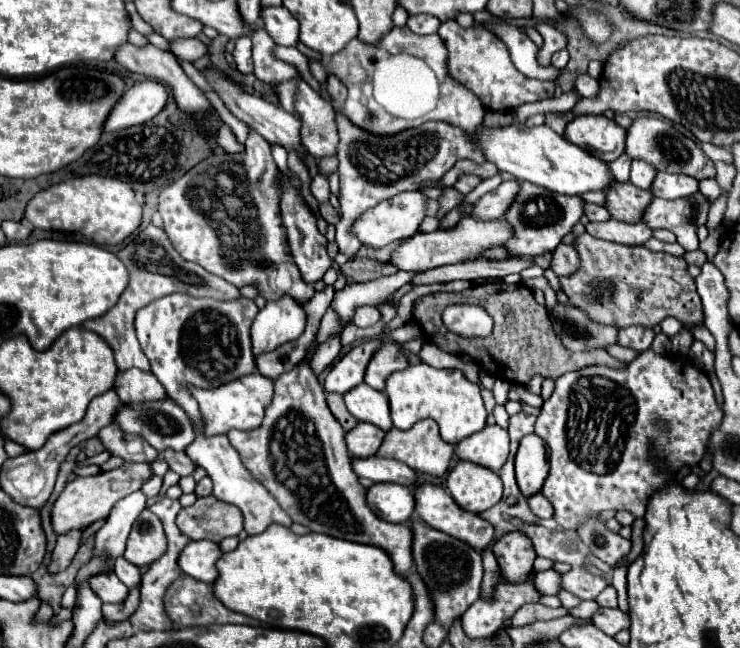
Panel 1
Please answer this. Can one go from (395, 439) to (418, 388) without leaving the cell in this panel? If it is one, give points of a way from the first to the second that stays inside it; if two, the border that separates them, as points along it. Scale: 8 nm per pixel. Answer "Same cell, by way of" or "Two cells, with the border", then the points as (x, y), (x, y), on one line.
Two cells, with the border (393, 427), (396, 427), (398, 430), (409, 430), (420, 420), (432, 419), (439, 426), (440, 436), (446, 442), (455, 445)

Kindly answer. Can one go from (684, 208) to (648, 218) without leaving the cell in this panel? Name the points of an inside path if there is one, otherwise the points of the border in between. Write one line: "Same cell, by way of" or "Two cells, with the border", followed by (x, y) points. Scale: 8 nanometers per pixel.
Same cell, by way of (653, 214)

